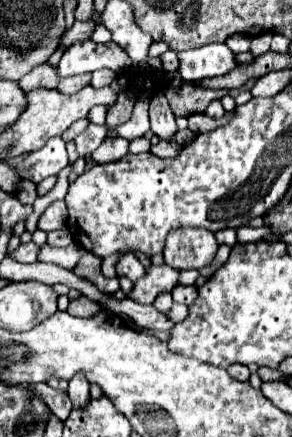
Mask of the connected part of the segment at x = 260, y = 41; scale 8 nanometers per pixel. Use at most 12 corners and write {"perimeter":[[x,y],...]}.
{"perimeter":[[273,33],[253,37],[250,52],[254,57],[270,50]]}

